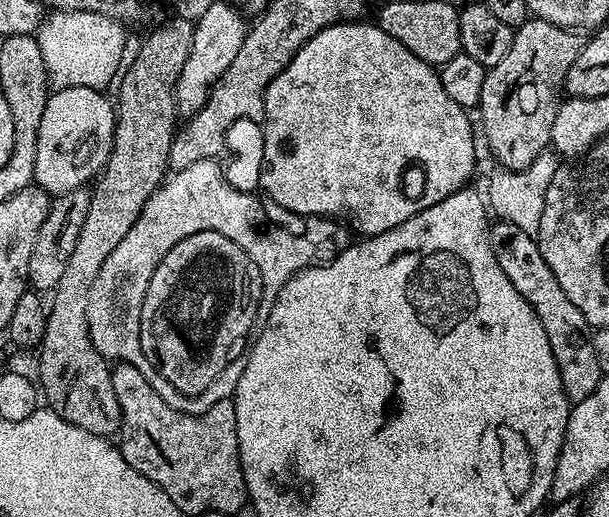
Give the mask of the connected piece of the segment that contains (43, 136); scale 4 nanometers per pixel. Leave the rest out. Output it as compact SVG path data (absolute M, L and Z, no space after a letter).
M87 87L54 89L47 94L44 117L40 117L40 129L34 138L34 183L43 187L51 197L75 191L77 187L89 184L106 166L114 144L116 107L102 95L105 94L101 90Z

